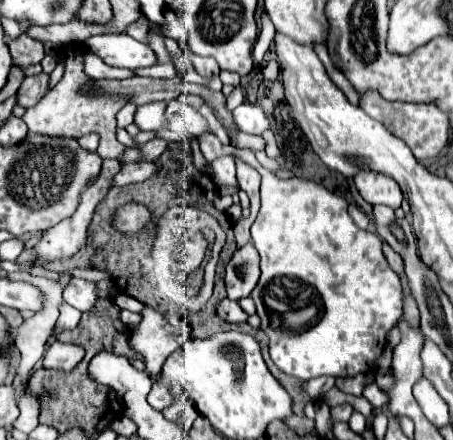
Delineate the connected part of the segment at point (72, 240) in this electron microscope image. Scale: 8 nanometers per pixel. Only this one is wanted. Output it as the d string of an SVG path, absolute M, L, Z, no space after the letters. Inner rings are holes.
M103 160L103 168L101 168L99 180L93 182L93 184L83 192L81 202L79 202L77 210L73 212L73 216L69 216L69 218L61 220L57 226L49 228L49 234L45 234L45 238L35 246L35 252L37 252L37 256L39 256L43 262L51 262L51 260L55 260L55 258L59 258L59 260L69 258L69 256L73 256L73 254L85 244L87 228L89 228L89 224L91 224L91 218L93 218L93 210L95 210L97 202L107 196L107 192L109 192L109 188L111 188L111 180L113 180L113 176L115 176L119 170L121 170L121 164L119 164L117 160Z

